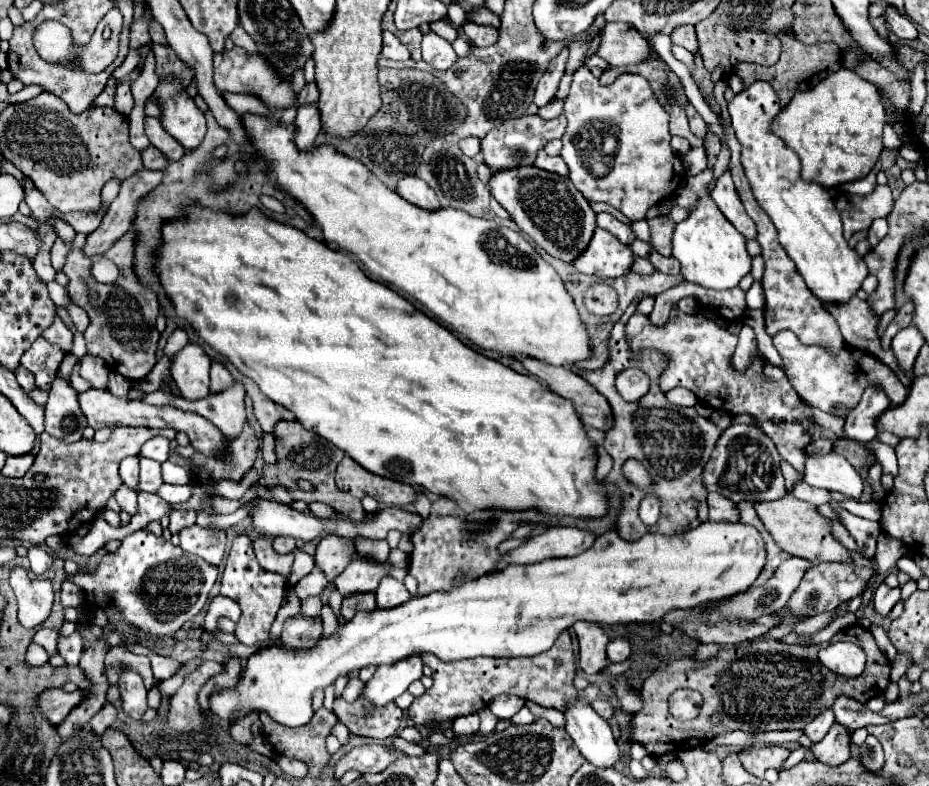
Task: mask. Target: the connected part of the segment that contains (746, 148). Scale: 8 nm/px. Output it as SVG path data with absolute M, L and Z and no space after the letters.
M754 82L728 102L730 122L742 144L744 174L756 202L770 216L782 248L794 260L810 292L826 306L850 302L868 276L866 262L844 240L842 220L830 192L800 178L798 156L772 132L770 124L778 112L778 94L768 82Z

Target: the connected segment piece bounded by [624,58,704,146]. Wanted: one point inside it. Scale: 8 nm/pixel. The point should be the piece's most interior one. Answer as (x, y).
(666, 86)

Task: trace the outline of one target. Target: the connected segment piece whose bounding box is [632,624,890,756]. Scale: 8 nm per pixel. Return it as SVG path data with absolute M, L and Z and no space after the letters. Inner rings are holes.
M854 624L840 630L836 638L844 638L844 642L856 642L868 654L866 670L860 678L838 676L820 664L818 650L824 648L822 644L802 648L796 644L786 646L778 640L754 640L738 648L722 648L708 662L694 662L694 658L672 660L666 668L656 670L650 678L646 678L642 686L644 708L634 716L632 742L646 746L648 754L652 756L670 752L676 754L680 750L702 746L704 740L712 740L734 730L750 734L770 730L802 730L808 722L812 722L812 718L832 708L836 694L848 694L848 698L856 698L858 702L866 702L872 698L872 694L882 696L890 684L890 660L880 652L872 634ZM678 688L692 688L702 694L704 712L700 712L698 718L690 722L678 722L674 716L670 716L668 698ZM714 712L722 714L720 724L710 722Z

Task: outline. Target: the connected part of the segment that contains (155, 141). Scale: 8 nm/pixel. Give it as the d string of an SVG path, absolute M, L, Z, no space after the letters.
M146 118L146 136L152 146L156 146L168 160L180 160L186 152L184 148L162 128L160 118Z

